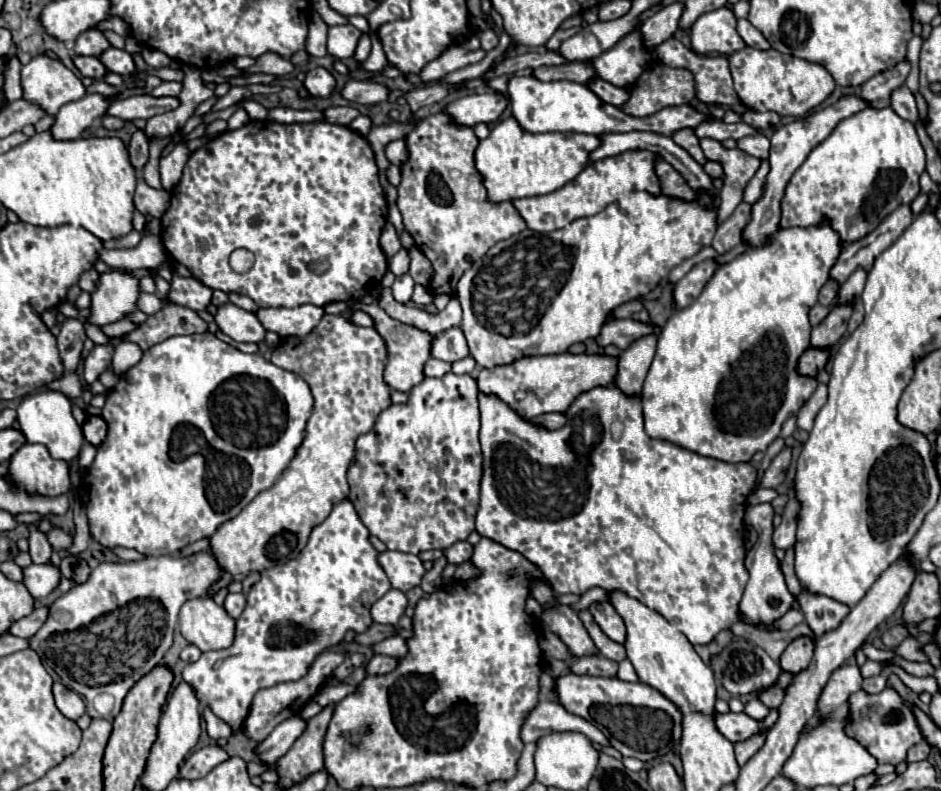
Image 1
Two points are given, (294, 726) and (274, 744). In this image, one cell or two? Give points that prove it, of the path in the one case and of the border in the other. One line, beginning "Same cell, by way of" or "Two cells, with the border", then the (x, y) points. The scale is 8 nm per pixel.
Same cell, by way of (276, 738)

